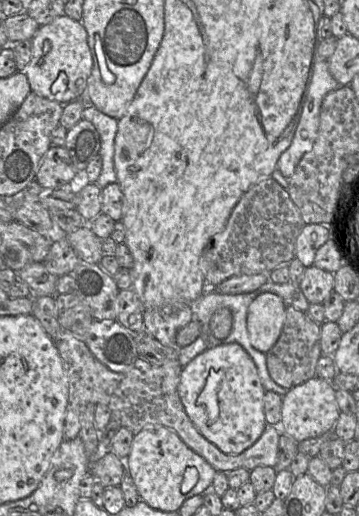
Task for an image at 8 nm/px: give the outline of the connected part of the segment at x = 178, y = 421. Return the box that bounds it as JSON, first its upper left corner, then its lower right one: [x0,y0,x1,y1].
[53,330,281,472]

